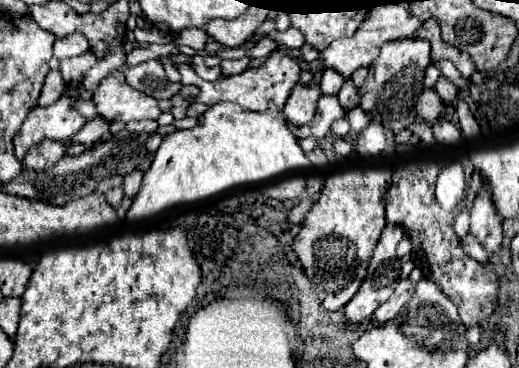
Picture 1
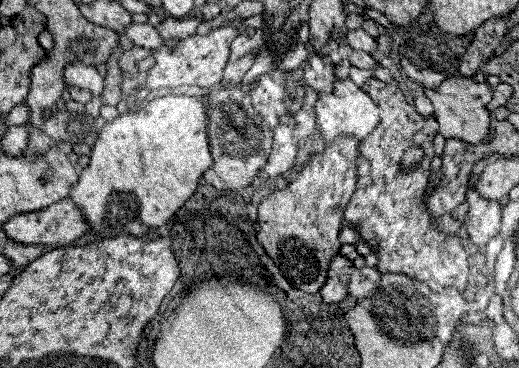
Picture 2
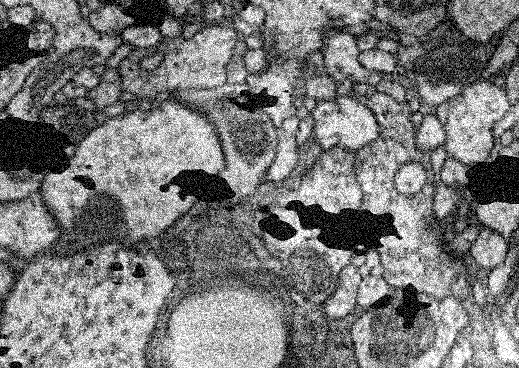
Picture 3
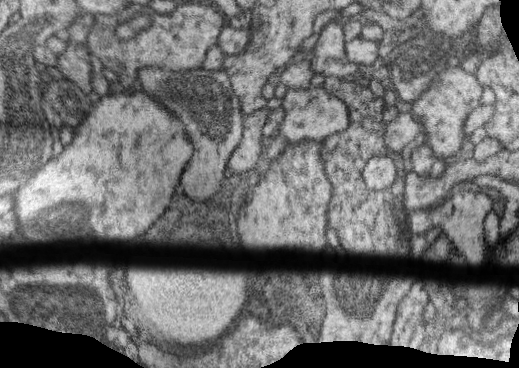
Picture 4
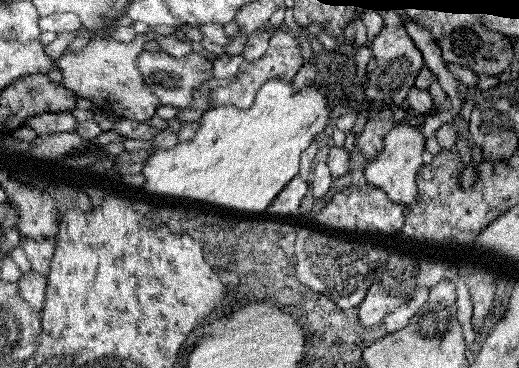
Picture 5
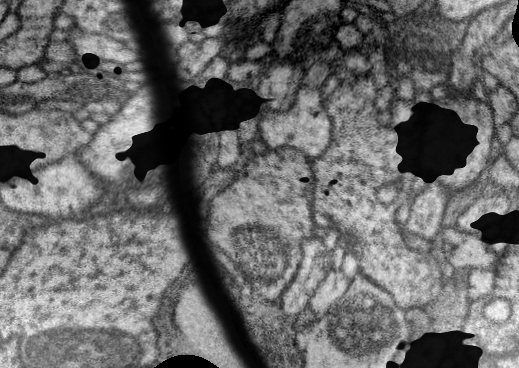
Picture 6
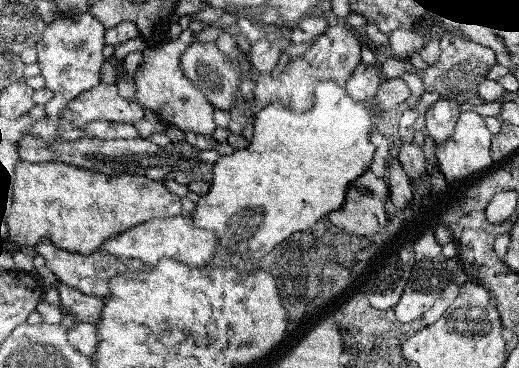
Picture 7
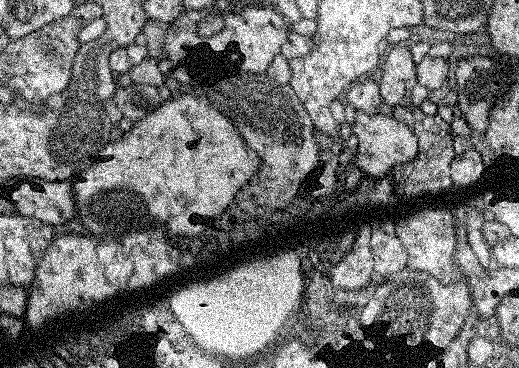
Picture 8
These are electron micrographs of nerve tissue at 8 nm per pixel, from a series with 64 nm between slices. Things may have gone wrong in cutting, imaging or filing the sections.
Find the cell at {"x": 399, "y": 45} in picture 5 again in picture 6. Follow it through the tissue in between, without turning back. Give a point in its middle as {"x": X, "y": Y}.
{"x": 311, "y": 15}

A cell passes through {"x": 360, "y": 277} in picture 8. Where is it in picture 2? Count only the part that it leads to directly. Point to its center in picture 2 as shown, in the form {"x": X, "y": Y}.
{"x": 335, "y": 293}

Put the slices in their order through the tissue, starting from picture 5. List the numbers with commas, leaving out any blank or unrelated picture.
5, 7, 1, 6, 2, 3, 4, 8

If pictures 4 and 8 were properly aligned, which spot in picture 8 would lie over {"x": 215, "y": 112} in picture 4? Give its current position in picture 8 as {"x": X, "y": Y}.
{"x": 292, "y": 127}

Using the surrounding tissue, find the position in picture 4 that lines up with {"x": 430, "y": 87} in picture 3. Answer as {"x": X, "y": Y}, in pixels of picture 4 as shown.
{"x": 406, "y": 78}

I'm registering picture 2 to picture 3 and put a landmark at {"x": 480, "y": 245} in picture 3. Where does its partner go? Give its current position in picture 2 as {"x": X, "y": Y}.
{"x": 472, "y": 223}

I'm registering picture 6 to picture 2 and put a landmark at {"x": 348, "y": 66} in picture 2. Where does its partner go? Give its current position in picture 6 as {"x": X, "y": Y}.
{"x": 318, "y": 77}

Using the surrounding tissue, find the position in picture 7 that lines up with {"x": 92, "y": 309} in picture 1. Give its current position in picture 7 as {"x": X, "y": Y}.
{"x": 184, "y": 353}

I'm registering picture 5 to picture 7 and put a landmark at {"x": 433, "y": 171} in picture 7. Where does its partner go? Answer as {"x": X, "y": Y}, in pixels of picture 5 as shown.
{"x": 354, "y": 176}

